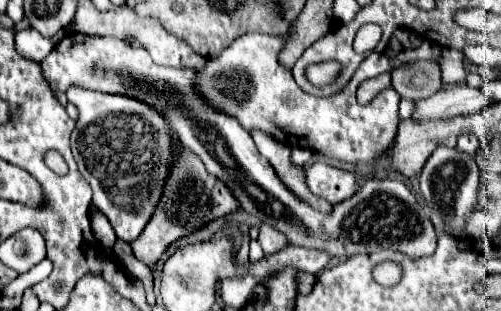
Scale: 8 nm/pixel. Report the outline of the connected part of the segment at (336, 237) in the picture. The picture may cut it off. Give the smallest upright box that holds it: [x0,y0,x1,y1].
[39,32,437,258]

